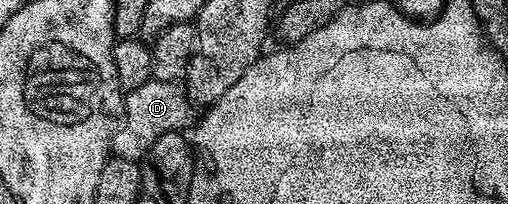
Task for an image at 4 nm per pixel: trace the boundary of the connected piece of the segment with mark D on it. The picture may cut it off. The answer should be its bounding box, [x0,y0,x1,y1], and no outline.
[111,78,194,162]

